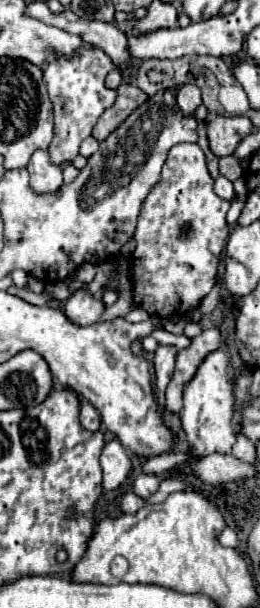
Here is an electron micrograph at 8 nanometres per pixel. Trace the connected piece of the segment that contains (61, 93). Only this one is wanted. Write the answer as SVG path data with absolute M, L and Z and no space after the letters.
M82 44L72 56L58 56L44 66L44 82L54 106L54 140L48 146L52 164L62 166L72 162L78 156L80 144L92 134L98 118L116 102L116 90L104 84L110 70L112 60L92 44Z

